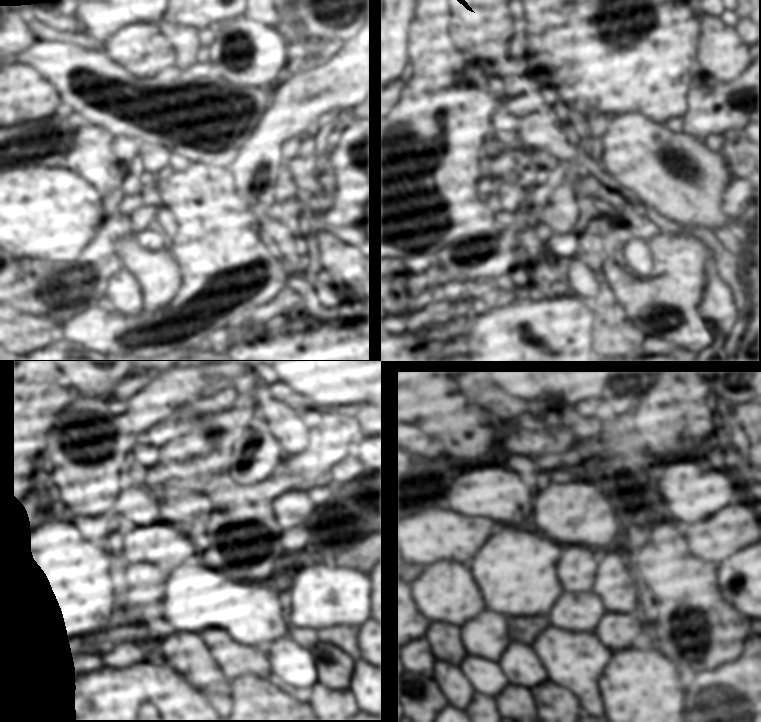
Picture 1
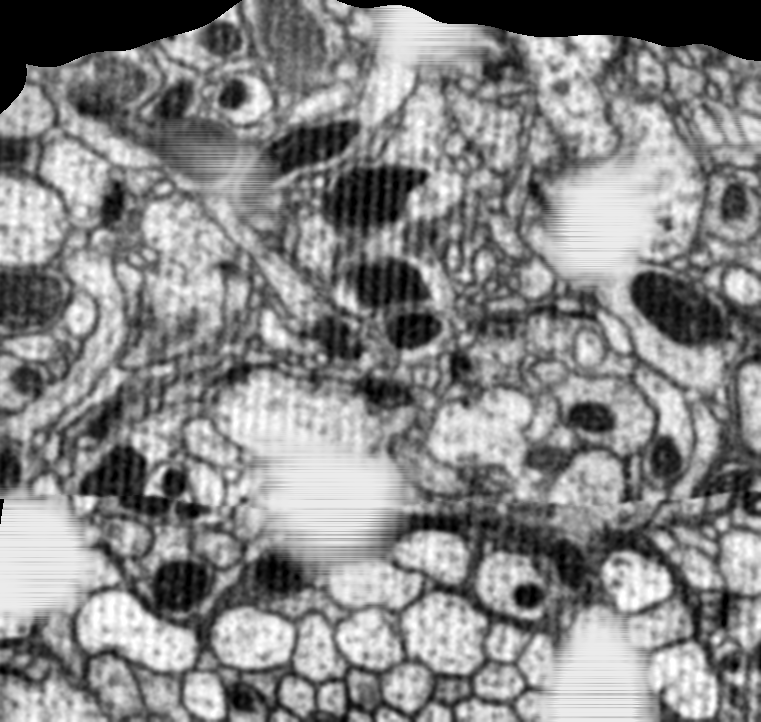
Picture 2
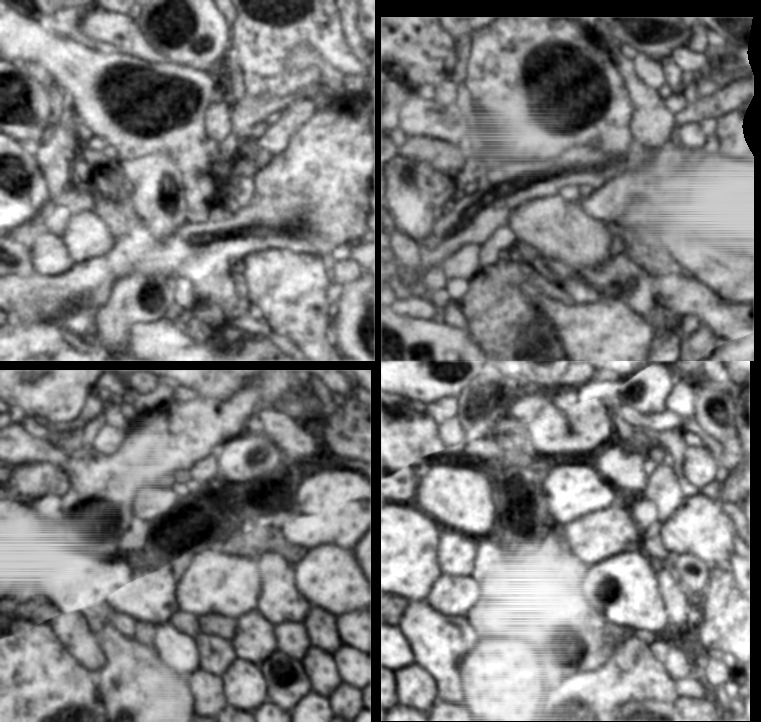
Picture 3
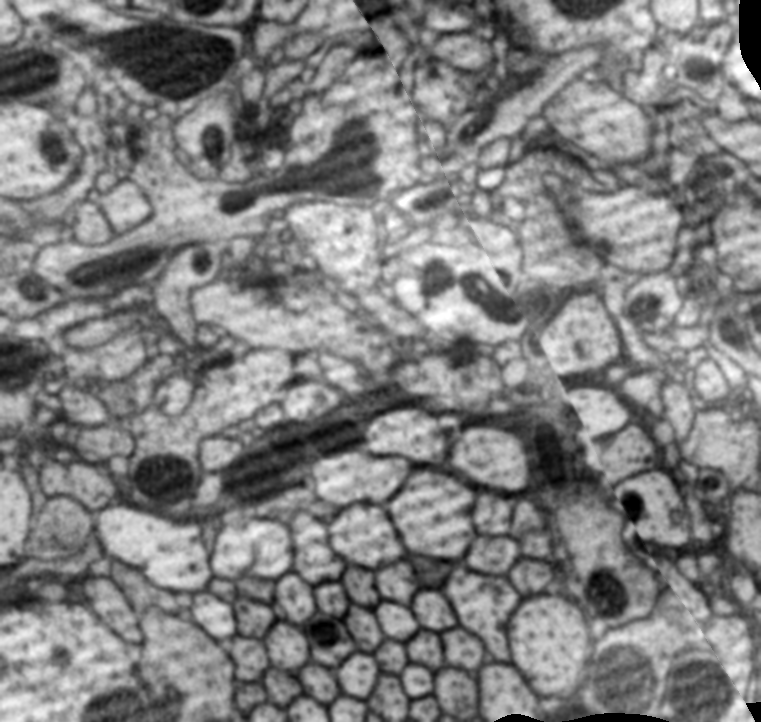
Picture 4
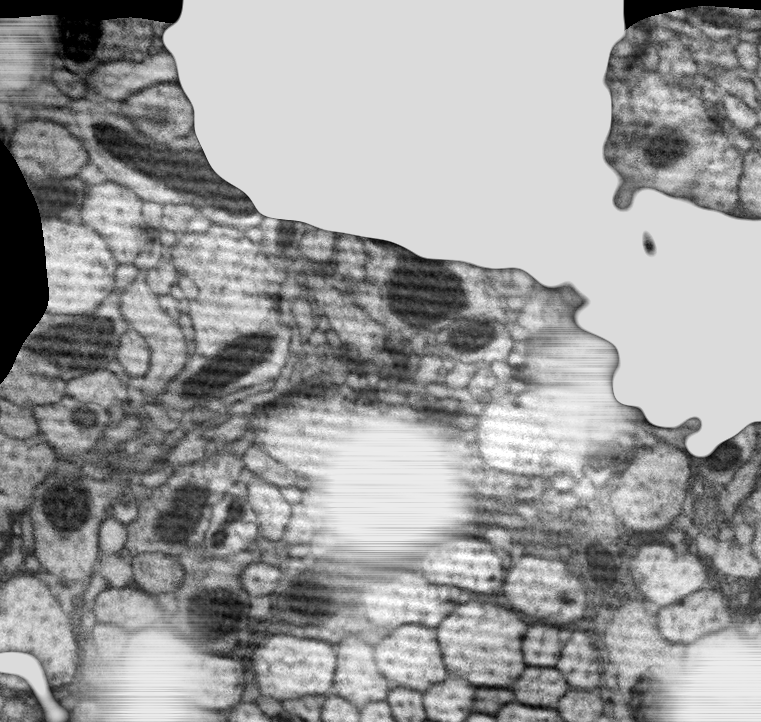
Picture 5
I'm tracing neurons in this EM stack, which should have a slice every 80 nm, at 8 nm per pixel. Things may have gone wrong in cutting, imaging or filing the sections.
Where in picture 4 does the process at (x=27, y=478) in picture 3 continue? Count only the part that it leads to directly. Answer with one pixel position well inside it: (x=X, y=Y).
(x=107, y=442)

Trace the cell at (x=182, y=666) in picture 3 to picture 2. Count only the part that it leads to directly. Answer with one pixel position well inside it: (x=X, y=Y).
(x=204, y=695)

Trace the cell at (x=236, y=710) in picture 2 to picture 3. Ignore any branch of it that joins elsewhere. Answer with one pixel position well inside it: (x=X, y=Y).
(x=217, y=654)

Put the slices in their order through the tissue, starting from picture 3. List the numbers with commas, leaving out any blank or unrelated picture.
3, 4, 1, 5, 2

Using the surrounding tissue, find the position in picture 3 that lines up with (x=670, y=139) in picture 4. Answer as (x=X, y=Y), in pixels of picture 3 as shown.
(x=640, y=259)

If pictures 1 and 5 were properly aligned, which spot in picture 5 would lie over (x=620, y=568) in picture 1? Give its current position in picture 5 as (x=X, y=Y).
(x=586, y=645)

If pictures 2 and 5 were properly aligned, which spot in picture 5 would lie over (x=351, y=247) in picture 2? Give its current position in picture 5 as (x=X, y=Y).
(x=394, y=263)

